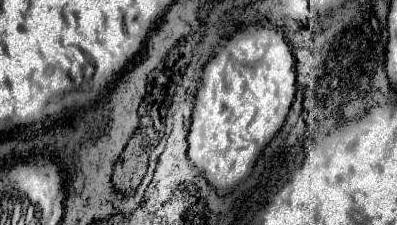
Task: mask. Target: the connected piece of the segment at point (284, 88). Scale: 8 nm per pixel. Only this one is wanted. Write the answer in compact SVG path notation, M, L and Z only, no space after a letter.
M247 26L233 36L227 44L205 64L203 86L197 92L197 102L193 108L191 130L189 130L189 150L187 156L193 166L205 174L207 182L217 194L229 194L239 182L243 182L263 154L263 148L273 140L273 136L285 124L289 108L295 98L295 58L283 34L277 34L273 26Z

